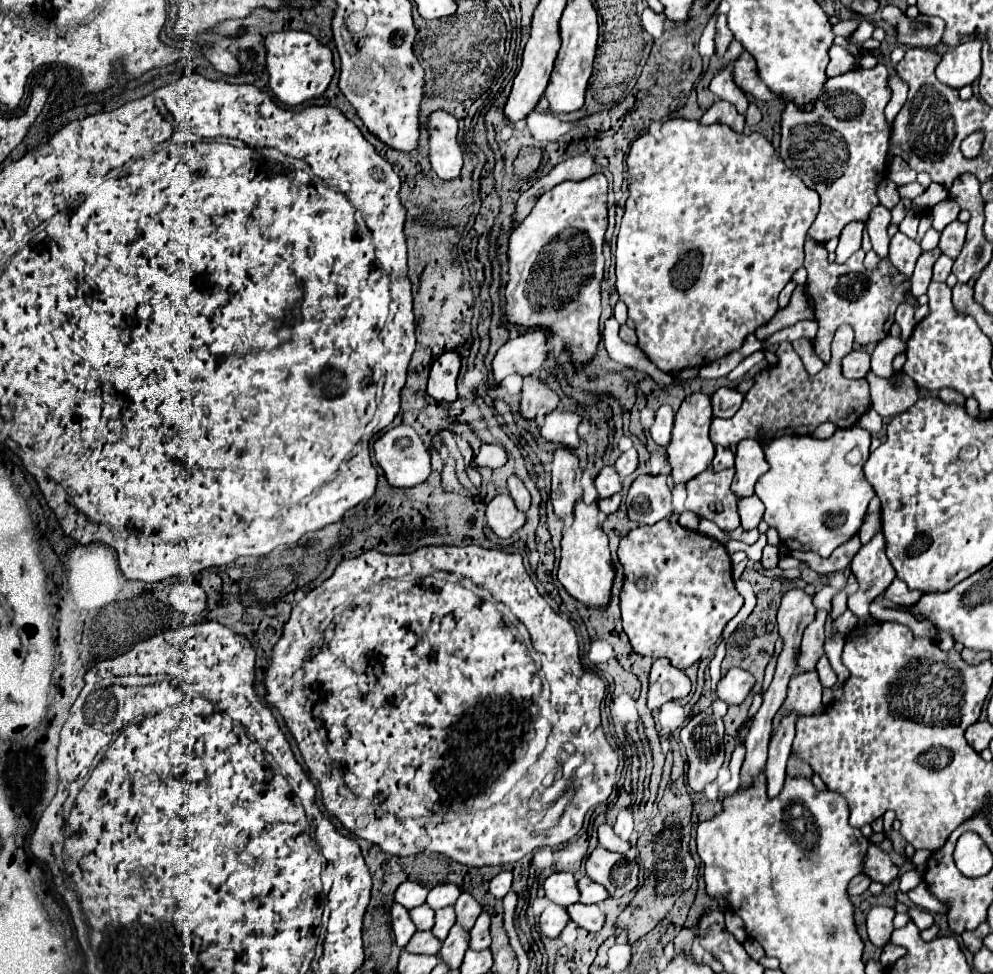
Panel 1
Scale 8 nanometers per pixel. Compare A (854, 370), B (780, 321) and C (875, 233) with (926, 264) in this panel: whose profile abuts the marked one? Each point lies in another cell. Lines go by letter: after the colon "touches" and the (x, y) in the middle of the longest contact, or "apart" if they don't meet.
A: apart
B: apart
C: apart

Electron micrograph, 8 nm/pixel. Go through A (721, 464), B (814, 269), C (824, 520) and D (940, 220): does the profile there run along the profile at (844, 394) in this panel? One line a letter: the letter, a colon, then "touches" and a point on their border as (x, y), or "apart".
A: touches (722, 446)
B: touches (834, 335)
C: touches (784, 435)
D: apart

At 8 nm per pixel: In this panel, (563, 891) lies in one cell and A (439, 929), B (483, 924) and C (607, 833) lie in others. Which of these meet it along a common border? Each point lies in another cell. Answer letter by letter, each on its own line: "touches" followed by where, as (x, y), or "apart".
A: apart
B: apart
C: apart

